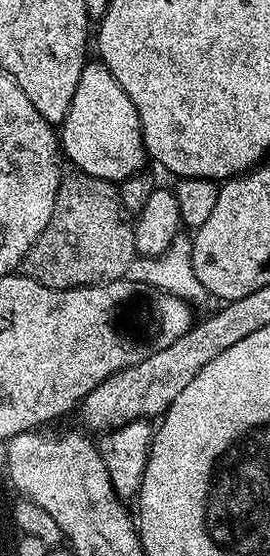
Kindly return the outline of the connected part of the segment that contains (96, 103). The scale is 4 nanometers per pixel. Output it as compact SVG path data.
M102 63L84 64L81 79L77 79L77 91L73 91L73 103L69 103L69 115L65 115L61 126L61 153L64 158L71 160L74 168L85 171L97 179L105 179L112 183L124 181L135 173L144 172L148 164L147 149L143 146L143 132L137 115L137 107L125 95L121 83L113 79L110 71Z

